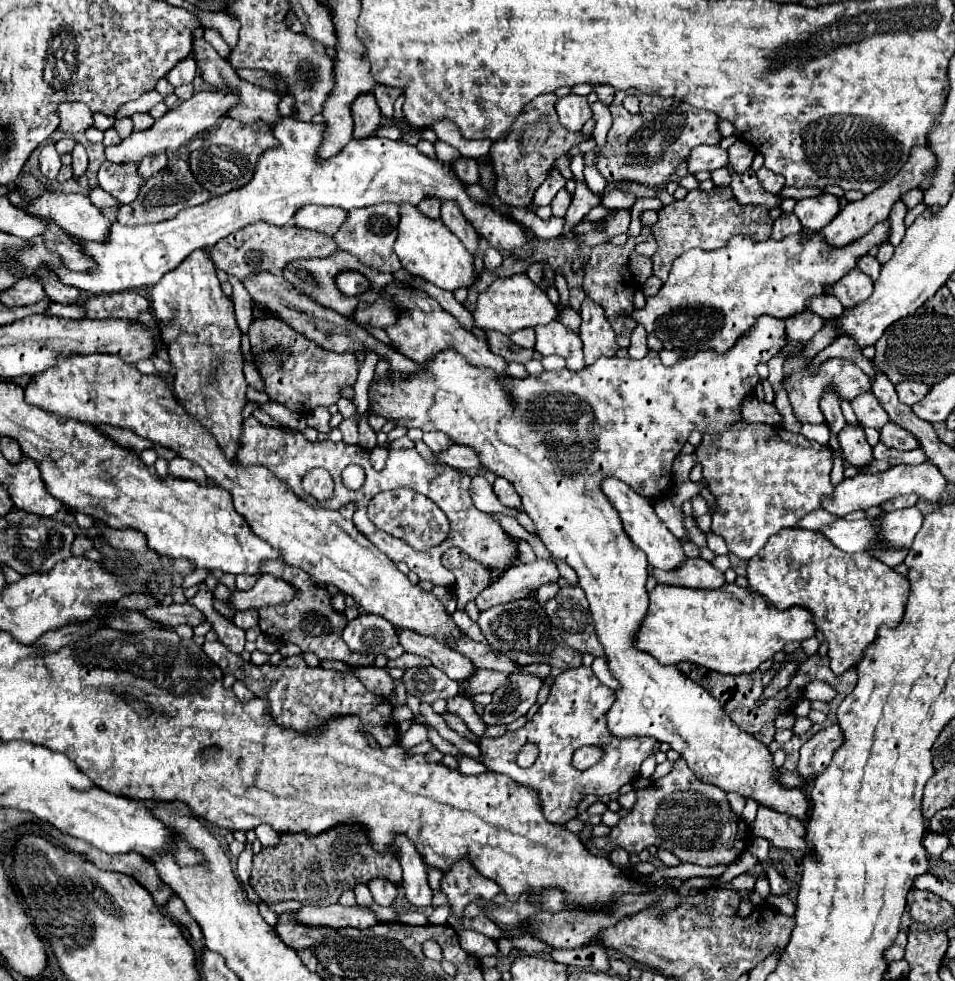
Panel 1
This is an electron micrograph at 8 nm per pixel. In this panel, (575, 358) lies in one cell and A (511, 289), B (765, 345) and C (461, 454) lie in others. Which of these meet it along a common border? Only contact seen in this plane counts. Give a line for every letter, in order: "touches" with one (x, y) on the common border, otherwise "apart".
A: touches (545, 323)
B: touches (574, 371)
C: apart

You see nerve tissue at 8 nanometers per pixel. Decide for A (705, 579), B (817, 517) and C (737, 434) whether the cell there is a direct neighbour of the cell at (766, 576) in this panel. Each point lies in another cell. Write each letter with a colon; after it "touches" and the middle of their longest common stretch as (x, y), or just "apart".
A: apart
B: touches (807, 529)
C: touches (768, 540)

